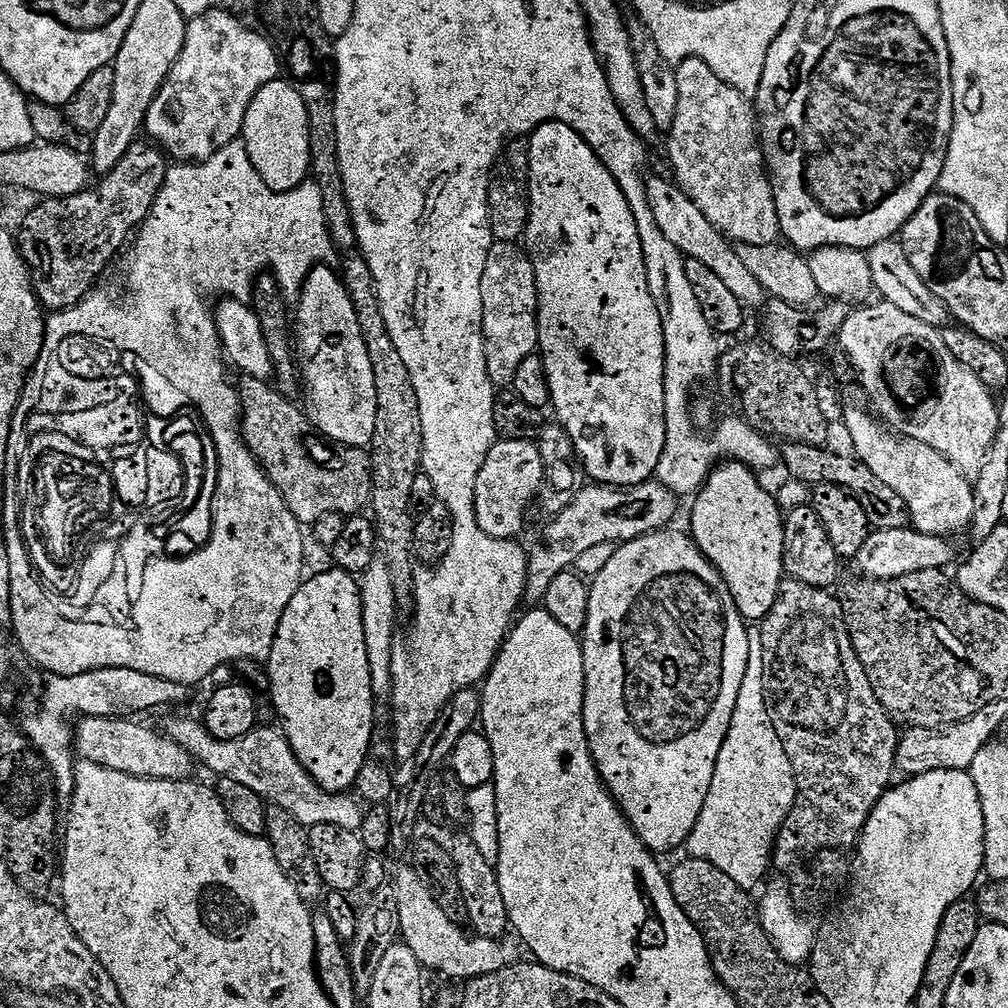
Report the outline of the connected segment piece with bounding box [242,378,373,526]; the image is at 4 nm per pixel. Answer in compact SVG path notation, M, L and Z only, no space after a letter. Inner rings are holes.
M260 378L247 381L248 389L243 389L242 435L245 443L264 466L264 471L272 478L272 483L284 493L288 507L296 515L301 525L312 526L328 514L339 512L348 518L369 507L372 499L372 454L368 448L352 448L352 454L344 454L340 460L340 470L322 470L312 458L306 458L306 448L302 448L302 428L306 422L292 422L292 416L301 412L289 397L286 397L271 383Z

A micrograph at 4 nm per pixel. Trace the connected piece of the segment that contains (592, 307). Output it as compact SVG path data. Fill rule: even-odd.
M552 120L549 124L543 124L535 132L527 137L528 145L530 146L530 166L526 173L528 179L528 188L526 184L526 200L528 205L528 226L524 229L522 237L523 243L526 245L526 251L532 258L532 265L536 271L536 285L538 286L538 294L540 295L540 308L536 311L538 318L538 326L540 327L540 342L538 352L543 357L545 364L545 374L548 376L549 390L551 392L551 403L556 408L558 420L564 425L566 431L569 432L572 438L572 447L575 455L580 455L580 460L584 463L584 468L588 471L587 479L597 484L640 484L643 480L650 480L655 477L656 467L658 466L658 458L662 458L662 446L666 446L666 390L664 389L664 331L662 330L662 318L658 306L652 297L652 291L648 285L648 271L646 270L646 262L644 261L644 247L640 241L640 228L636 225L636 219L632 213L630 202L626 202L626 194L622 194L622 190L618 186L618 182L614 178L614 174L604 165L599 154L588 145L587 141L576 132L575 128L570 124L564 124L560 120Z

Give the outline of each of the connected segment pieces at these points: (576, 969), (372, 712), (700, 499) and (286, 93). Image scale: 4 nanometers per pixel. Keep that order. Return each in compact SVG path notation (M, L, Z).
M509 631L508 639L500 647L500 652L492 663L492 669L483 681L479 723L482 725L484 735L488 737L490 750L494 750L493 785L498 814L499 853L494 867L498 886L506 902L510 925L514 932L516 928L515 935L522 941L523 947L527 951L529 948L536 955L533 957L539 963L545 964L547 968L553 968L556 972L565 972L567 976L576 976L580 980L585 980L588 984L602 989L609 997L612 988L620 984L620 992L628 996L632 988L636 988L636 992L640 992L640 988L652 988L652 956L664 956L664 940L668 940L668 924L660 920L660 908L656 908L656 900L652 900L652 888L648 888L648 872L652 872L652 868L660 868L656 871L656 876L665 876L666 872L652 849L647 848L640 840L632 824L625 818L624 811L620 809L608 787L604 785L600 771L596 768L584 725L583 666L584 649L575 632L568 636L515 636Z
M337 566L332 570L333 572L320 572L317 576L309 575L301 583L294 598L290 598L290 606L286 606L282 614L282 622L278 626L278 634L274 638L274 646L266 662L266 668L268 668L268 680L272 683L272 700L276 703L281 718L284 719L282 728L292 749L296 751L296 757L322 788L333 794L344 794L355 785L363 764L370 759L368 747L372 744L372 723L376 720L376 705L378 704L372 694L370 663L367 662L366 636L363 633L363 602L360 597L361 585L351 571L345 571Z
M739 459L720 462L692 504L690 535L722 574L745 621L759 622L774 611L784 571L784 517L777 497L756 481L757 473Z
M284 78L271 80L250 102L244 119L244 131L242 139L248 147L250 158L265 182L276 192L289 192L305 183L313 171L311 154L311 130L308 124L308 112L306 102L295 83L287 84Z

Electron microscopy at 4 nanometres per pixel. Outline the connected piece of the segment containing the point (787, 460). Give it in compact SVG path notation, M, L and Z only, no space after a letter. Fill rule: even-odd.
M788 442L782 448L782 464L788 467L787 475L804 480L811 486L834 483L851 490L853 496L860 500L862 506L871 517L871 523L876 528L906 528L909 527L910 517L907 504L902 495L886 486L877 475L871 473L870 466L866 465L855 455L839 456L836 452L827 452L827 447L816 447L810 444Z

